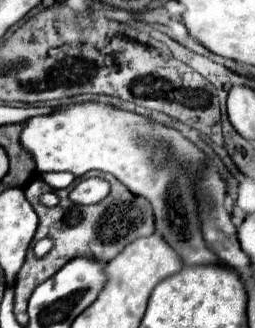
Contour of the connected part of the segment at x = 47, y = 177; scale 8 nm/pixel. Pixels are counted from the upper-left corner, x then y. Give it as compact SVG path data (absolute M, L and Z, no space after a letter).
M44 173L44 175L40 175L50 187L54 187L54 189L64 189L64 187L68 187L76 177L72 175L72 173Z

